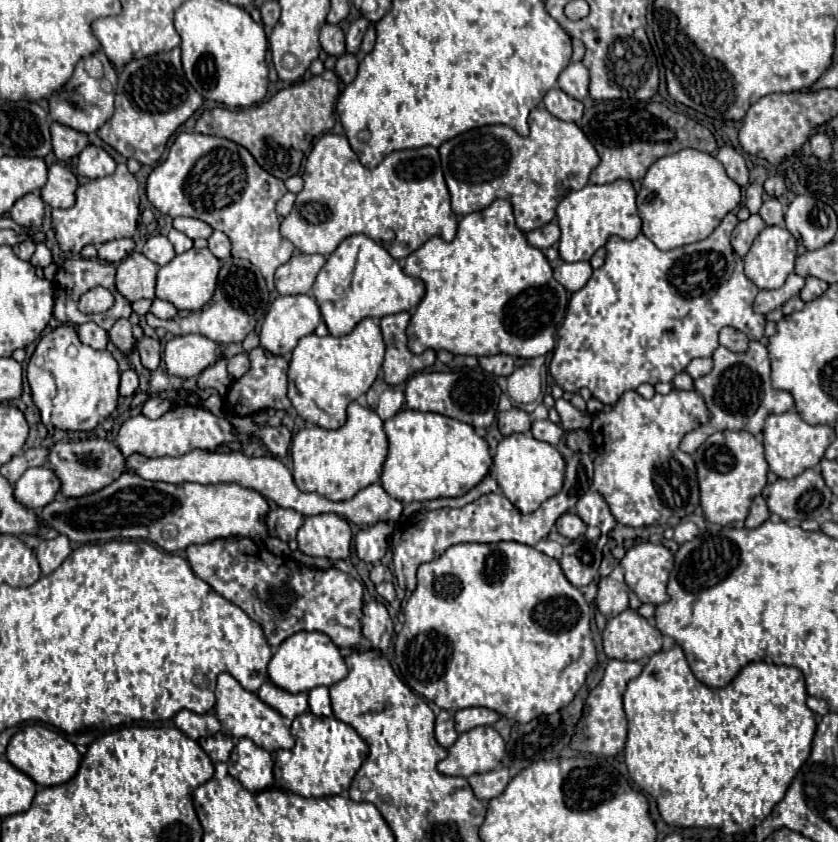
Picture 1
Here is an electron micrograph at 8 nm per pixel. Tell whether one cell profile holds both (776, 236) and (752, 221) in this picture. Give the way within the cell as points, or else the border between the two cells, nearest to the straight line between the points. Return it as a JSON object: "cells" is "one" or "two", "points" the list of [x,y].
{"cells":"two","points":[[743,259],[749,253],[755,238],[761,234],[766,225]]}

